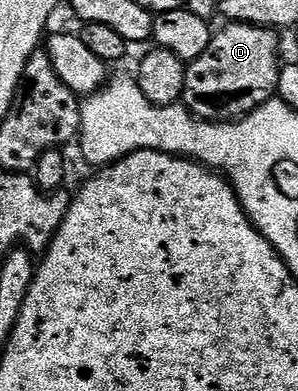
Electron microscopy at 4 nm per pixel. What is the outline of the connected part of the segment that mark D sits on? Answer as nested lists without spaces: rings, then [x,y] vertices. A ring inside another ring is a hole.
[[[229,23],[226,29],[217,29],[211,43],[199,59],[188,62],[185,70],[185,91],[187,107],[194,117],[201,117],[204,121],[236,121],[252,110],[257,109],[276,94],[282,62],[277,61],[278,30],[265,29],[261,25],[239,25]]]

